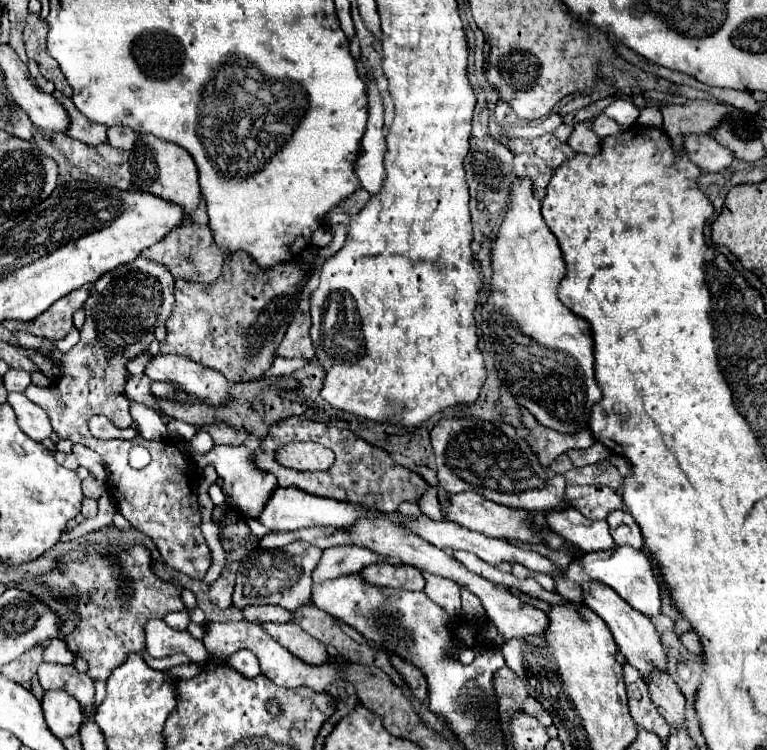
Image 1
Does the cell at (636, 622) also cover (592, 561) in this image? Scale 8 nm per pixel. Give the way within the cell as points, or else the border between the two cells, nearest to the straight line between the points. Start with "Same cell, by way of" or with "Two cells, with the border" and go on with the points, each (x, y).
Two cells, with the border (580, 585), (586, 582), (605, 583), (619, 594), (629, 606), (632, 606), (636, 611), (642, 612), (651, 619)

